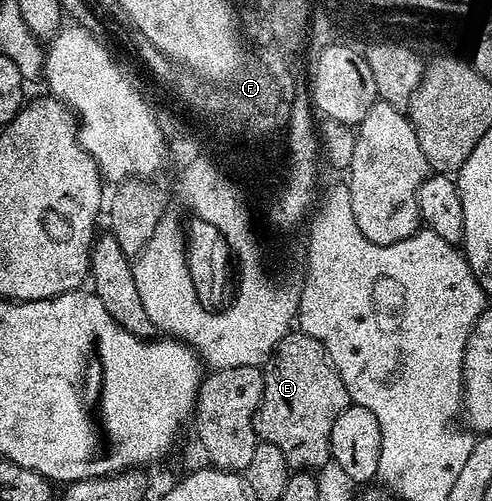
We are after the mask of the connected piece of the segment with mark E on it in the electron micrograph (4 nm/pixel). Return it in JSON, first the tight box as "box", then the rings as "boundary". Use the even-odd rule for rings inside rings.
{"box":[254,330,351,470],"boundary":[[[301,330],[291,331],[270,353],[270,359],[265,361],[264,390],[262,391],[262,405],[254,416],[254,433],[259,441],[264,444],[276,446],[280,454],[290,463],[294,470],[319,470],[327,463],[331,463],[330,435],[336,418],[351,403],[351,398],[346,393],[344,382],[337,370],[330,365],[329,358],[321,342],[312,338]]]}

